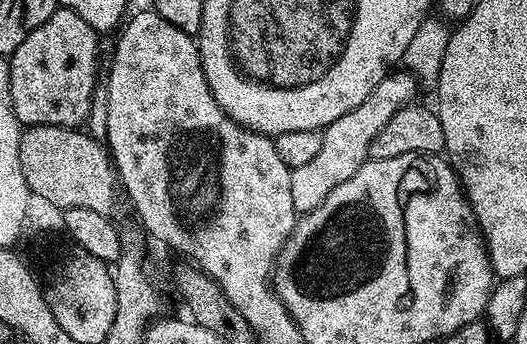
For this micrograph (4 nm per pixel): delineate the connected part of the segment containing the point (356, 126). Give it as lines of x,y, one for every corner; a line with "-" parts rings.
389,73
387,78
376,85
374,92
370,92
370,96
366,96
366,100
358,104
358,108
350,108
346,116
338,116
334,124
325,126
320,151
307,164
302,164
302,168
292,171
290,200
294,200
297,215
308,214
318,208
318,204
322,204
322,200
326,200
326,196
330,196
330,192
334,192
338,184
342,184
342,180
350,180
350,176
354,176
354,172
358,172
358,168
369,161
372,142
382,132
390,116
417,101
418,86
412,75
399,73

